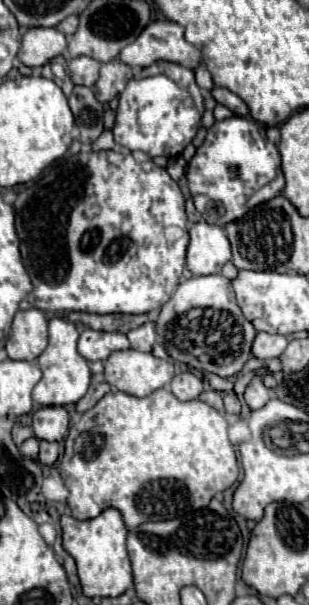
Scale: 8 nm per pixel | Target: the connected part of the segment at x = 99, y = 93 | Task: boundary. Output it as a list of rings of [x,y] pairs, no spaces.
[[[111,60],[111,62],[101,64],[101,76],[99,76],[97,84],[93,86],[95,98],[99,102],[111,102],[115,96],[119,96],[123,92],[123,88],[131,80],[131,76],[133,76],[131,66],[123,64],[121,60]]]

